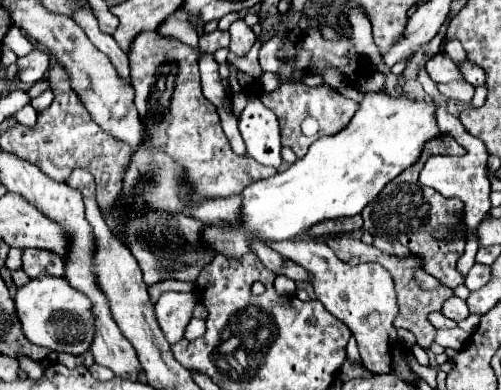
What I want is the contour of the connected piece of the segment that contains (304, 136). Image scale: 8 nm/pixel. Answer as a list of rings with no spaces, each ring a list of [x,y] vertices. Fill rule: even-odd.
[[[292,83],[292,85],[282,85],[274,93],[264,93],[260,85],[254,85],[252,91],[262,99],[262,103],[268,109],[274,111],[282,129],[282,145],[290,147],[298,155],[298,159],[306,155],[308,147],[316,139],[342,131],[350,123],[350,117],[354,117],[354,113],[358,111],[358,103],[344,99],[328,85],[312,89],[312,87],[306,87],[304,83]]]

